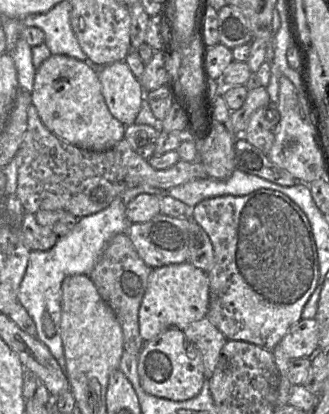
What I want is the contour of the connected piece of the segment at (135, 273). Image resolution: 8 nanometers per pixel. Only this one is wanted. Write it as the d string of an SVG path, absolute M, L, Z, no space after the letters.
M127 233L115 235L105 246L89 278L103 300L114 311L124 336L124 351L138 356L144 341L139 332L139 308L144 297L152 268L136 251Z

